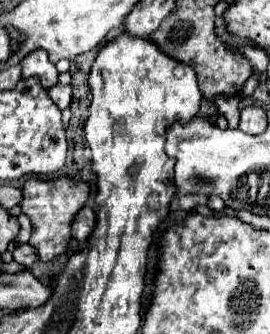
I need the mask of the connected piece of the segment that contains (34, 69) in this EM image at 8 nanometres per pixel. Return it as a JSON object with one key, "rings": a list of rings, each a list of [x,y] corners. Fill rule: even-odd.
{"rings":[[[33,50],[31,54],[27,54],[21,62],[21,68],[23,68],[23,78],[31,78],[31,76],[37,76],[41,80],[41,86],[45,90],[53,88],[57,84],[57,68],[49,62],[45,50]]]}

